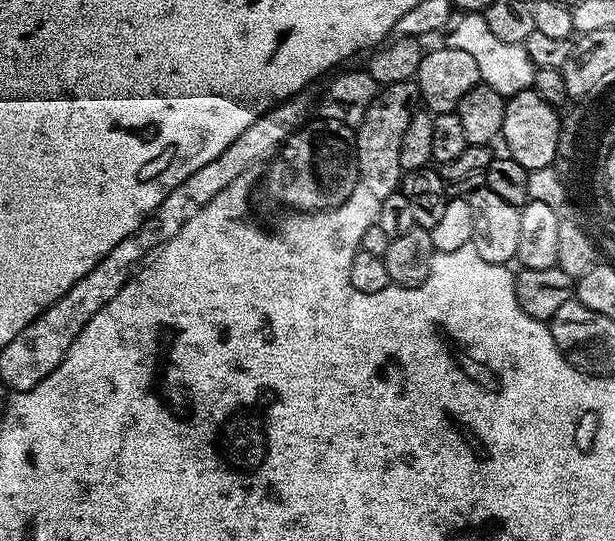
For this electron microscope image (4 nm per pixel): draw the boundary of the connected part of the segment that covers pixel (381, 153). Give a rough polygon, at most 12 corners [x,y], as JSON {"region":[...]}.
{"region":[[414,80],[378,89],[356,123],[360,189],[398,193]]}

